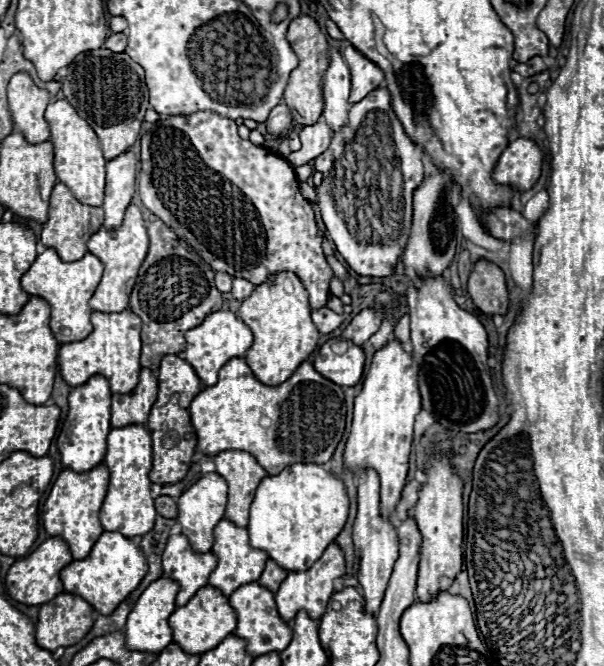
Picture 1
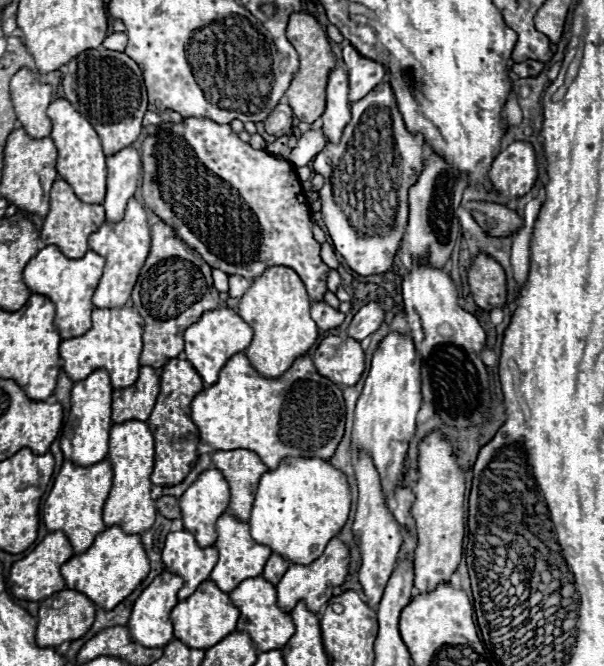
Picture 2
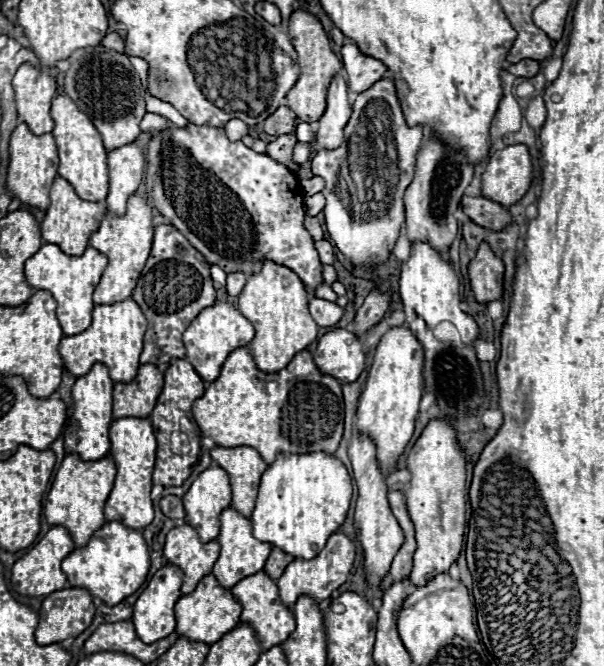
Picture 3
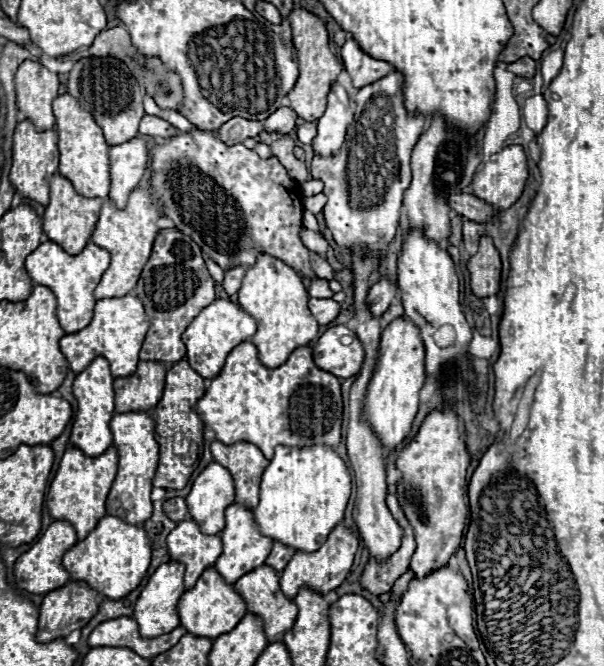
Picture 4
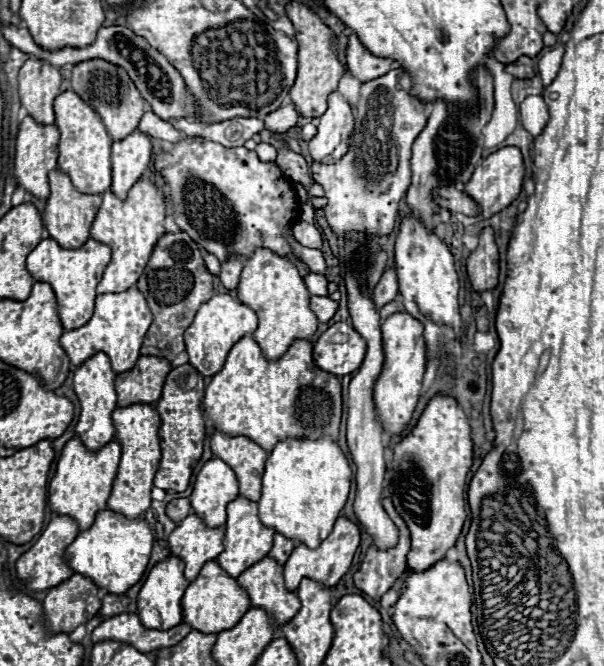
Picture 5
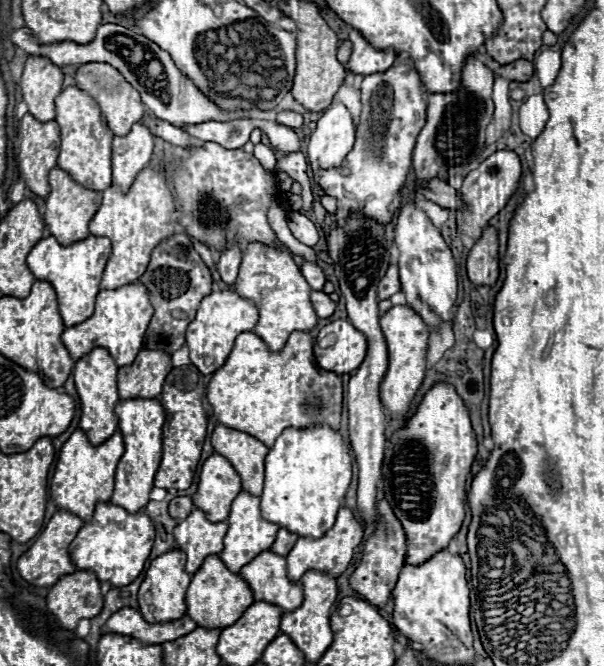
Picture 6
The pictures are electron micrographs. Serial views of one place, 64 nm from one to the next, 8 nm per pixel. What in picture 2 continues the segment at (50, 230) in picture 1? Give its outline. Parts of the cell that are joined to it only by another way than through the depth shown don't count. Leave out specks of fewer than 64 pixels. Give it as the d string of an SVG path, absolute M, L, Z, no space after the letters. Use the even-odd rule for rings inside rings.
M56 180L50 190L50 212L44 218L42 226L42 242L46 246L54 244L66 258L82 258L88 250L88 236L96 232L104 222L104 206L102 204L84 204L76 198L72 188L64 180Z

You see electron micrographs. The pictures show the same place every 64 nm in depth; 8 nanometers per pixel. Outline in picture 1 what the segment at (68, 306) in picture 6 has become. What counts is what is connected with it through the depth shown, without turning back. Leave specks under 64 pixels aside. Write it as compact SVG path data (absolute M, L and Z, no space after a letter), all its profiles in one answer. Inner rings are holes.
M46 248L42 254L38 254L38 258L32 262L32 266L22 276L22 288L30 296L40 296L52 306L50 328L56 334L60 344L76 342L80 338L86 338L92 332L92 324L90 324L92 308L88 306L88 302L90 302L96 286L100 284L102 268L104 268L102 262L90 252L82 260L64 262L54 248ZM62 330L70 330L70 334L68 336L60 334Z

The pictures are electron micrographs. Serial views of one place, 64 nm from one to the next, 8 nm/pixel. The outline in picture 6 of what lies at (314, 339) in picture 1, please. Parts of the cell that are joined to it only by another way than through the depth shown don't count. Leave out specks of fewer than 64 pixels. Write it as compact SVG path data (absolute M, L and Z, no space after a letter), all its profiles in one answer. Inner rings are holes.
M250 242L244 250L234 288L238 294L244 294L244 298L252 298L252 302L256 302L260 320L254 326L254 332L268 344L270 350L280 350L288 340L288 334L294 330L312 330L316 324L316 312L310 304L312 290L286 248Z

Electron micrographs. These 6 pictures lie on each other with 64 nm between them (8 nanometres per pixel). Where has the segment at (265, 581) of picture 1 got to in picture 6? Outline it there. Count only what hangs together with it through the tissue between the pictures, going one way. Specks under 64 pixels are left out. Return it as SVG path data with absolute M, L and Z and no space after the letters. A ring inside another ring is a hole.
M280 528L278 534L276 534L276 540L272 544L272 552L280 554L280 556L286 556L292 550L292 546L296 544L296 540L298 540L298 534L294 534L286 528Z

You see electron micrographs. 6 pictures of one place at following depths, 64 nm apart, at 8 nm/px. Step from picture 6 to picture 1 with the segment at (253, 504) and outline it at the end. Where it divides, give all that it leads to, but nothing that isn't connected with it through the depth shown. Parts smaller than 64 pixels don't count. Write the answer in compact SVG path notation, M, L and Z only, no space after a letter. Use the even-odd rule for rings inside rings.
M224 518L224 520L220 520L216 524L214 536L216 536L216 540L214 540L212 552L218 556L218 566L210 574L210 580L208 580L210 586L218 588L224 596L230 596L242 584L248 584L248 582L254 582L254 580L260 578L260 574L264 570L264 564L268 560L268 554L264 550L256 550L256 548L250 546L248 530L246 528L240 528L234 522Z

